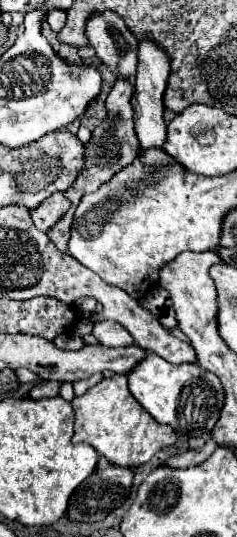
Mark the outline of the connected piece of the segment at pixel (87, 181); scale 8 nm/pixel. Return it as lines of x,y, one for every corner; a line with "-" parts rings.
118,78
106,98
106,108
108,108
108,116
102,124
98,124
92,132
92,140
84,146
86,148
86,168
84,172
76,178
74,186
66,190
66,198
70,200
72,206
78,206
82,194
86,192
96,192
98,186
102,182
106,182
108,178
112,178
122,166
130,164
136,156
138,156
138,148
140,148
140,142
136,138
136,132
134,132
134,110
132,110
132,104
130,104
130,98
134,94
134,84
126,78

